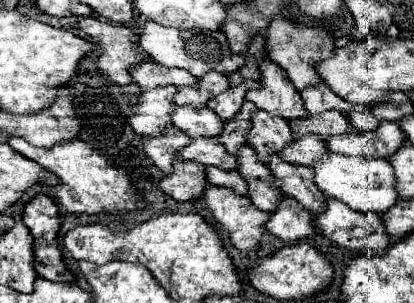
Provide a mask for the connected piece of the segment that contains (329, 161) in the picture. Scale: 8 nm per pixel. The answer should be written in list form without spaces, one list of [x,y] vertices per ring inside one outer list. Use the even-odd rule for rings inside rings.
[[[325,152],[319,160],[313,162],[313,174],[317,188],[331,198],[345,202],[349,208],[359,212],[377,212],[383,214],[397,202],[397,192],[393,190],[393,168],[385,158],[361,158],[345,156],[335,152]]]

